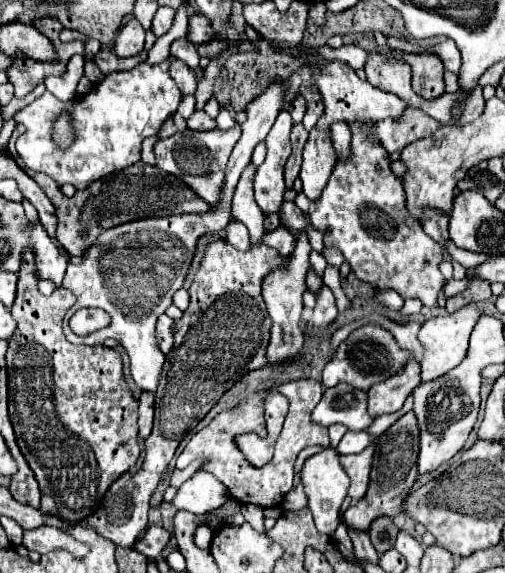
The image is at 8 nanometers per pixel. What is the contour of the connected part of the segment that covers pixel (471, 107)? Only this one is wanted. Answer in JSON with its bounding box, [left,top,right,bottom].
[459,86,485,124]

